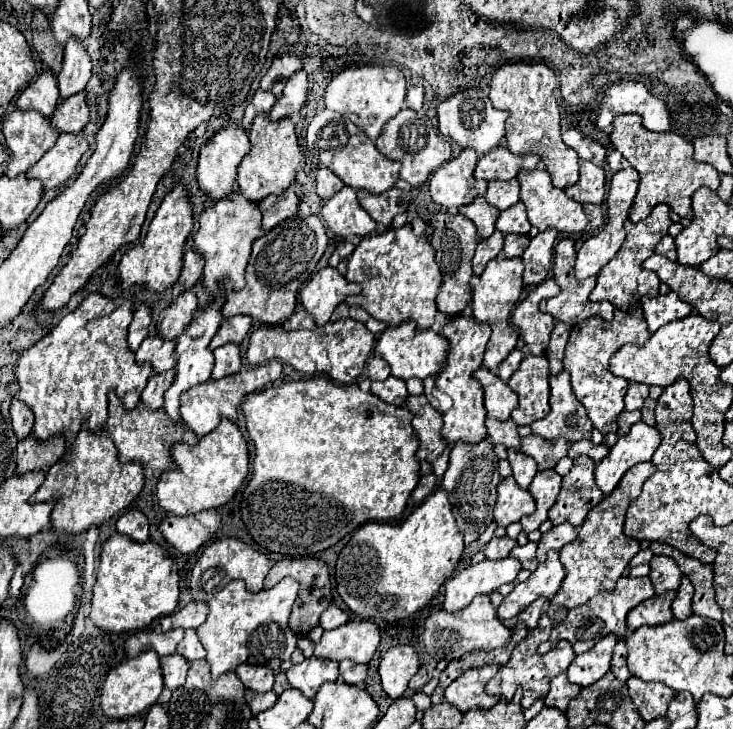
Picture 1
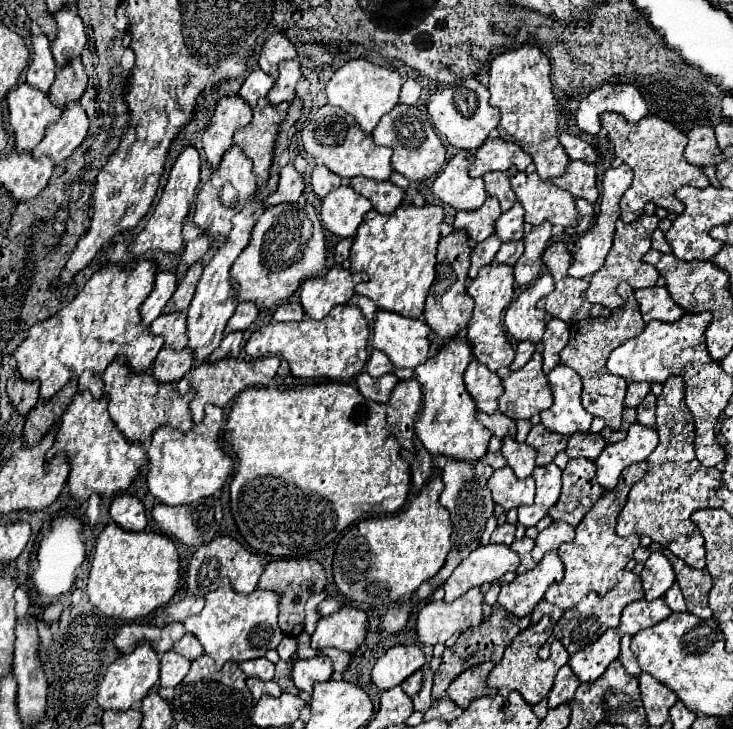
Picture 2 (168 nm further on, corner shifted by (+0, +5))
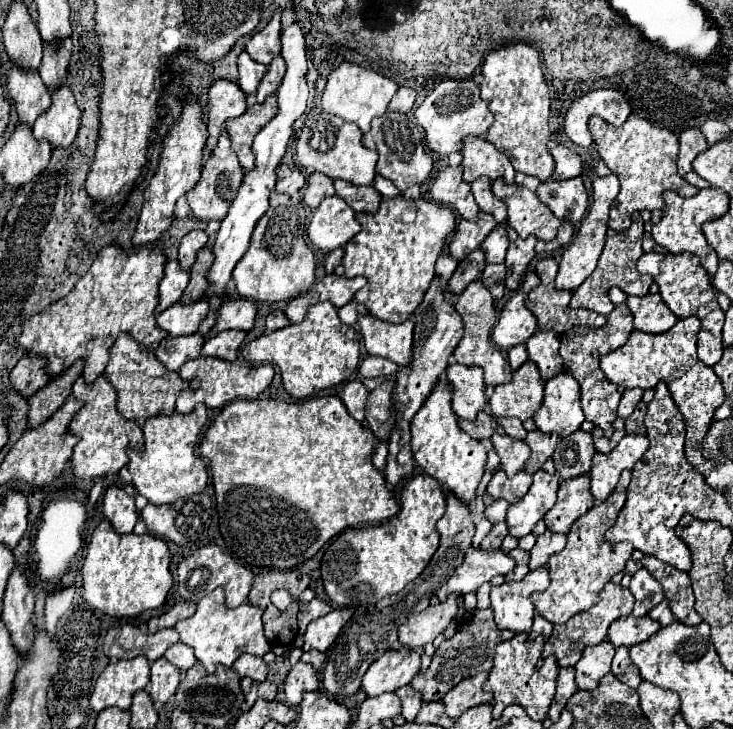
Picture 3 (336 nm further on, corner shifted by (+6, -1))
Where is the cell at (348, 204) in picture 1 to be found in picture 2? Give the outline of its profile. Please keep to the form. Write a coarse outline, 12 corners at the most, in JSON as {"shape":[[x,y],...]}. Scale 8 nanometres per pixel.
{"shape":[[347,182],[321,204],[323,226],[353,238],[371,202]]}

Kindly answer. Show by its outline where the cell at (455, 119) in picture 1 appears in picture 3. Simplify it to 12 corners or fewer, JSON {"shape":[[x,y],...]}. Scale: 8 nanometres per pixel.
{"shape":[[471,78],[443,80],[415,110],[443,156],[493,124]]}

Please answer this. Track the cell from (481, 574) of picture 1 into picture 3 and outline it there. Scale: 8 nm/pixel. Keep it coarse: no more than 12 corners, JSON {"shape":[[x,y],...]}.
{"shape":[[501,550],[465,554],[463,564],[437,590],[475,592],[515,562]]}

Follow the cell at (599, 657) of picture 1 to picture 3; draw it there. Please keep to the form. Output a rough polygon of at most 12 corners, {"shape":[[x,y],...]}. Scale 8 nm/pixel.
{"shape":[[601,642],[577,662],[579,690],[593,690],[611,670],[615,648]]}

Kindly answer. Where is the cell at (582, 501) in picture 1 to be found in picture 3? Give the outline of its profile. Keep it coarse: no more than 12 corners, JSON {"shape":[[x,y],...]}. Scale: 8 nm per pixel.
{"shape":[[589,476],[565,480],[547,530],[567,534],[593,508]]}

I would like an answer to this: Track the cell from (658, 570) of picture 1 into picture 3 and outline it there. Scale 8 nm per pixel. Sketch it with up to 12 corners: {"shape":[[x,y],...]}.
{"shape":[[645,568],[631,576],[633,616],[645,616],[663,600],[661,584]]}

